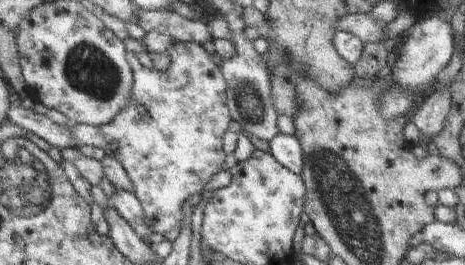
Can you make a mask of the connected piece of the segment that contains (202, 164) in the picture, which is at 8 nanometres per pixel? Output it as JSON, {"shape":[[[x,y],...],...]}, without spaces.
{"shape":[[[176,40],[176,43],[170,43],[164,53],[168,56],[169,66],[159,71],[144,67],[135,52],[128,52],[128,61],[131,61],[135,73],[130,105],[106,125],[73,124],[70,133],[78,147],[99,147],[105,155],[112,155],[122,163],[132,179],[136,197],[142,203],[144,215],[148,219],[146,223],[150,223],[154,233],[164,235],[164,239],[171,242],[182,229],[180,207],[186,197],[194,191],[200,191],[214,173],[225,169],[226,155],[218,155],[218,139],[228,129],[231,117],[226,104],[227,82],[224,81],[223,70],[210,61],[210,54],[201,45]]]}

